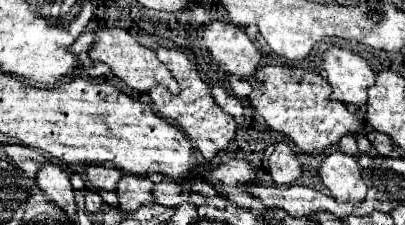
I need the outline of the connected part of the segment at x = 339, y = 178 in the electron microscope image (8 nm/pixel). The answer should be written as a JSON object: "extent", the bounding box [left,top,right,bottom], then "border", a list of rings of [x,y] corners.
{"extent":[318,152,366,204],"border":[[[332,152],[322,160],[318,174],[338,202],[358,204],[360,200],[364,200],[366,184],[360,176],[362,168],[358,166],[356,158],[342,152]]]}

